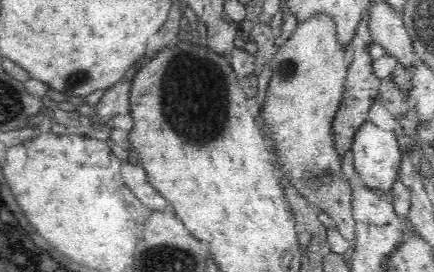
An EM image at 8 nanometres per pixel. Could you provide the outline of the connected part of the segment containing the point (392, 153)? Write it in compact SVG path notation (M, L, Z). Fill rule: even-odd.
M366 120L356 132L351 150L355 161L354 168L359 175L359 183L368 186L374 190L374 193L384 194L392 200L393 185L398 181L397 177L402 167L402 152L392 129L382 130Z

